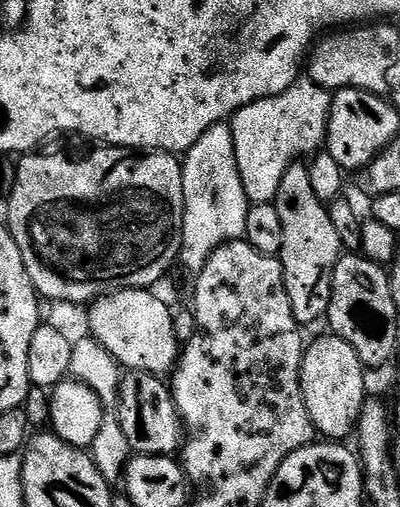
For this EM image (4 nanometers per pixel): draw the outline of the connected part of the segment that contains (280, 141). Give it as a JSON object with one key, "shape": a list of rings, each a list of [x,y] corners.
{"shape":[[[298,78],[291,87],[283,90],[283,94],[275,94],[271,98],[251,102],[233,113],[231,127],[234,136],[235,160],[238,163],[239,178],[242,179],[243,190],[246,191],[246,198],[249,199],[250,205],[271,204],[286,169],[302,158],[312,157],[324,145],[330,99],[330,93],[320,88],[314,80]]]}

